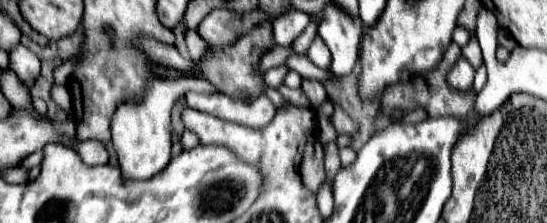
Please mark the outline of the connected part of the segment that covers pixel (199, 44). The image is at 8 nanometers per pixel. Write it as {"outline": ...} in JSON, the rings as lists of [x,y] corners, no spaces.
{"outline":[[[195,30],[191,32],[185,32],[185,44],[189,48],[189,54],[191,54],[191,60],[199,60],[201,54],[205,52],[207,48],[207,42],[203,38],[199,38],[199,34],[195,34]]]}

